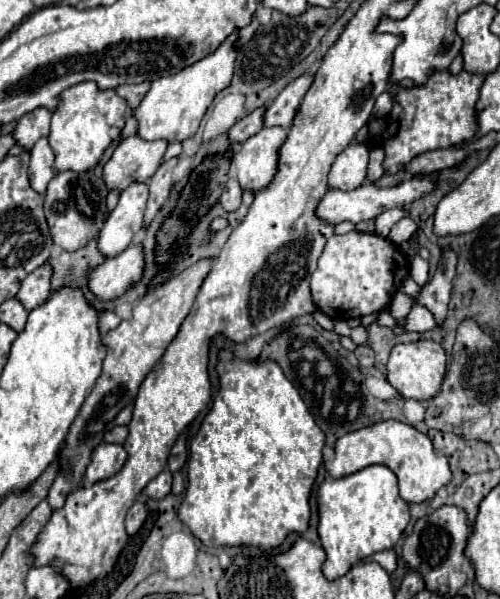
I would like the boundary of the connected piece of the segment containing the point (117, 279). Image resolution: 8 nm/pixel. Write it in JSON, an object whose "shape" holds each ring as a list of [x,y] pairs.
{"shape":[[[141,245],[127,247],[119,257],[105,259],[103,265],[89,273],[89,289],[101,299],[115,299],[141,277],[143,251]]]}

